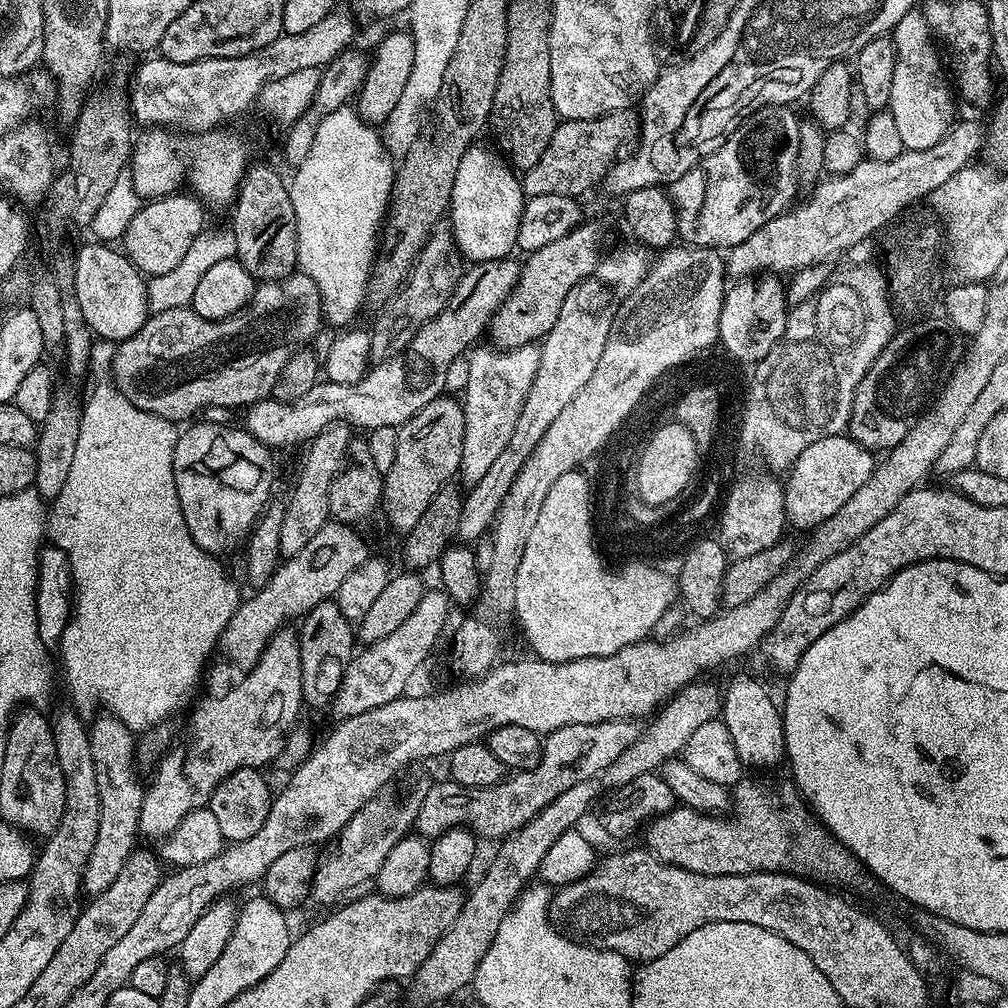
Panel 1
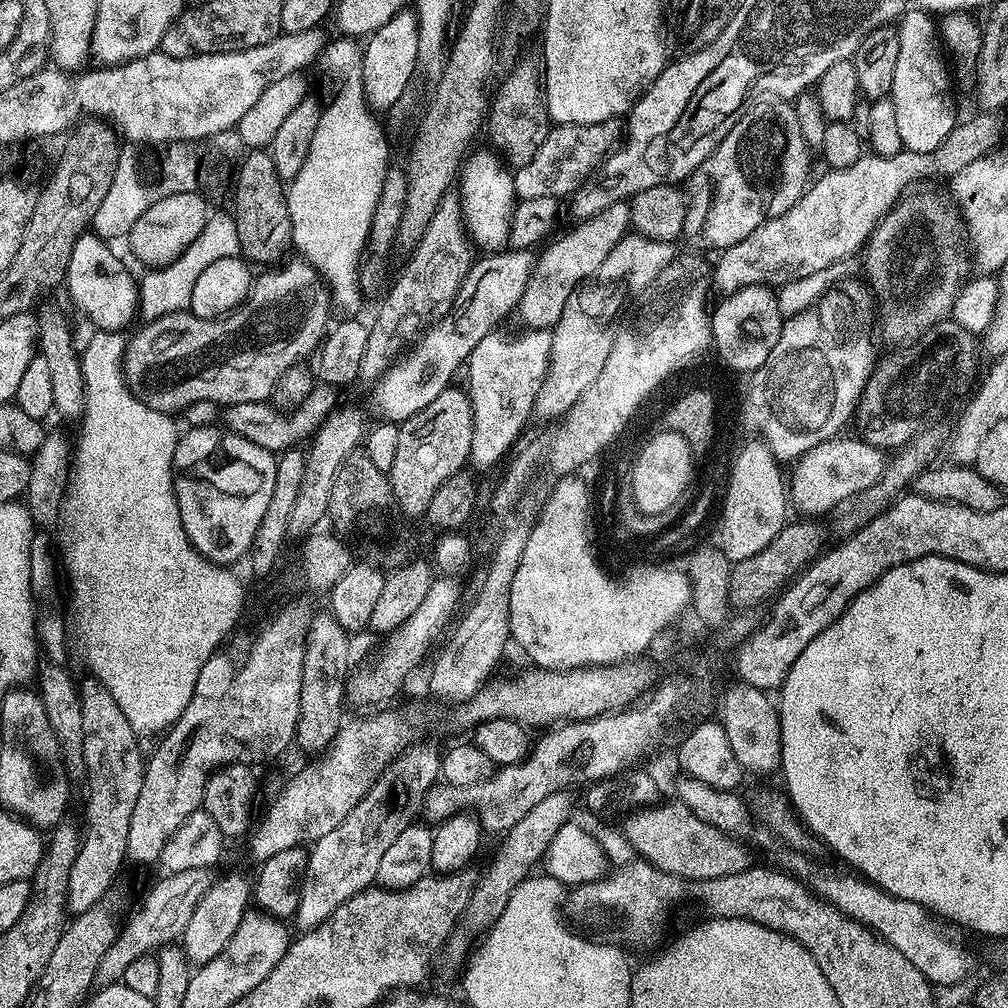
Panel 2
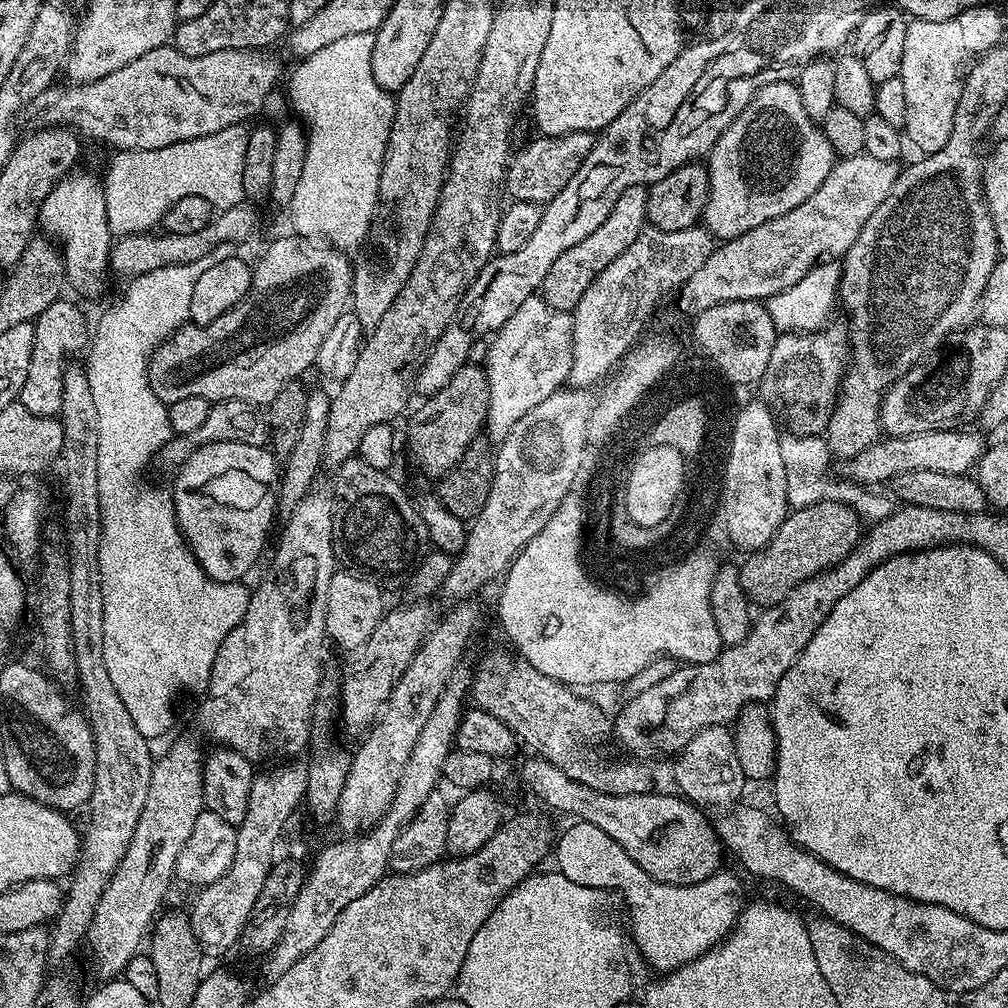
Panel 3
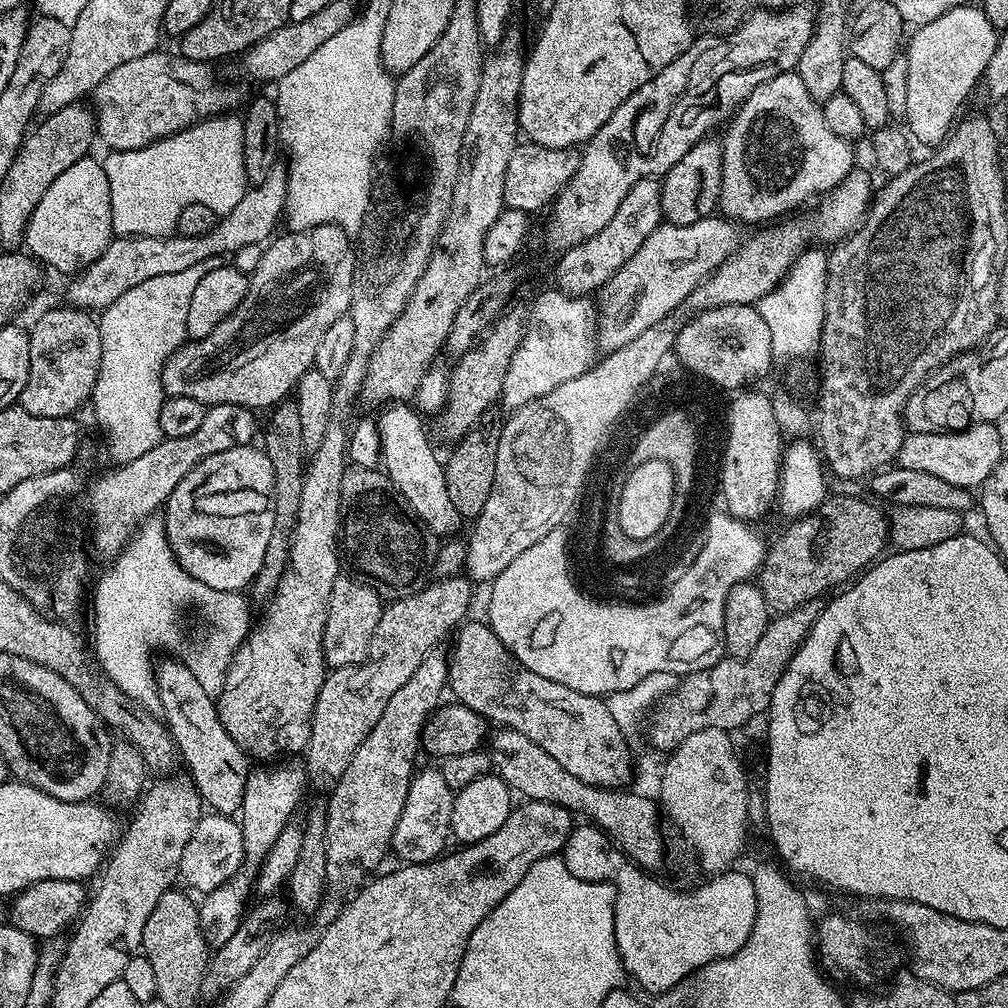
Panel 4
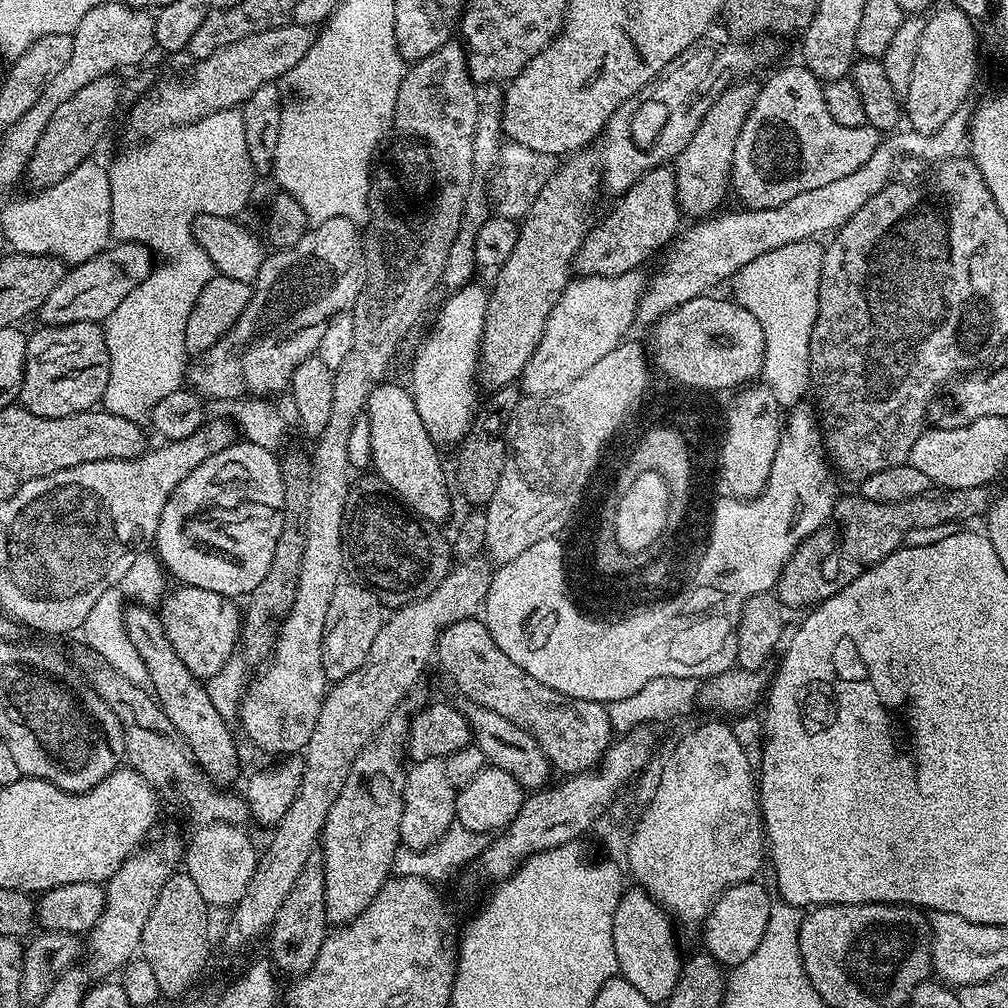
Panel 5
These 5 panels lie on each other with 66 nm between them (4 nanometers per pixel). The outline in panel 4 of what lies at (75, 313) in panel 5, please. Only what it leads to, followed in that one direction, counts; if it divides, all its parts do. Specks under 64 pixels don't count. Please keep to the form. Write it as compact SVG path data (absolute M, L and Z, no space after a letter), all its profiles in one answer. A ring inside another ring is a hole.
M278 162L270 168L265 181L255 185L253 190L245 191L238 205L229 208L217 221L215 227L204 235L181 236L173 234L168 237L146 235L113 237L106 250L93 263L71 279L73 281L66 290L67 300L65 301L71 307L81 308L84 311L101 312L109 308L126 291L140 286L142 282L149 281L150 278L161 277L164 274L182 273L182 271L190 269L191 266L213 261L212 258L224 254L235 254L238 249L242 249L244 246L267 243L275 233L274 228L281 214L283 216L285 213L288 188L288 167L285 163Z

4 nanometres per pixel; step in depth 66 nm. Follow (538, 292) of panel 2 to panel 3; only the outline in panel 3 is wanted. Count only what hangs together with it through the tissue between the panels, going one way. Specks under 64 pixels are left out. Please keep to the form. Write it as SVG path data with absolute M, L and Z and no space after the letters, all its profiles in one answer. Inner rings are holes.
M645 185L630 186L630 190L626 190L622 194L622 198L618 198L618 202L614 202L614 210L610 214L610 218L606 218L606 222L602 222L602 226L598 226L598 230L594 230L594 234L582 238L582 242L578 242L578 246L570 246L570 250L566 250L566 254L562 254L562 258L558 258L558 262L554 262L554 266L550 266L550 274L546 274L542 289L542 299L550 307L559 312L571 313L572 309L578 306L578 298L582 298L582 294L586 294L586 286L590 286L590 282L594 282L594 278L598 278L598 274L602 274L602 270L606 270L606 266L610 266L610 262L614 262L614 258L618 258L618 254L622 254L622 250L626 250L626 246L630 246L630 242L634 242L634 238L638 238L638 234L643 232L646 227L647 197L648 188Z

